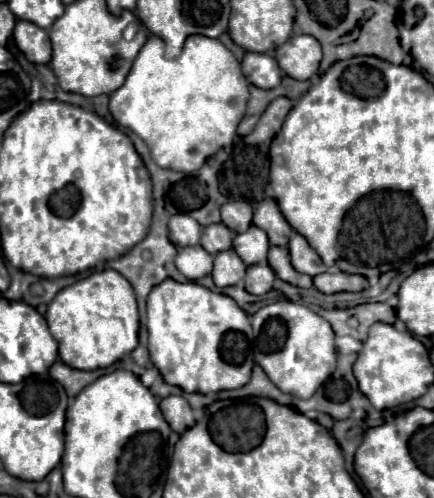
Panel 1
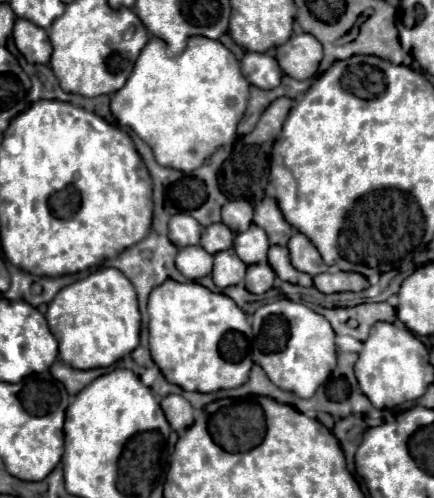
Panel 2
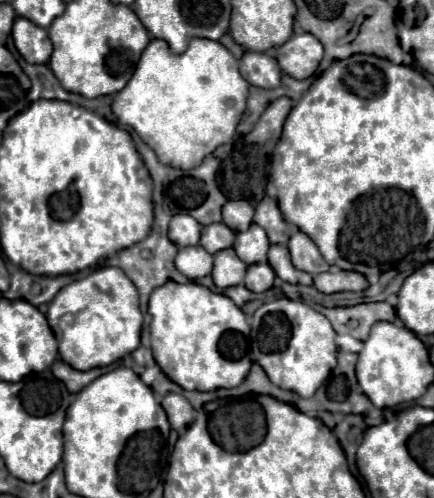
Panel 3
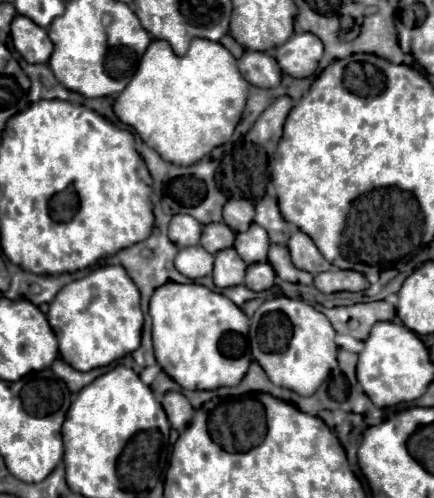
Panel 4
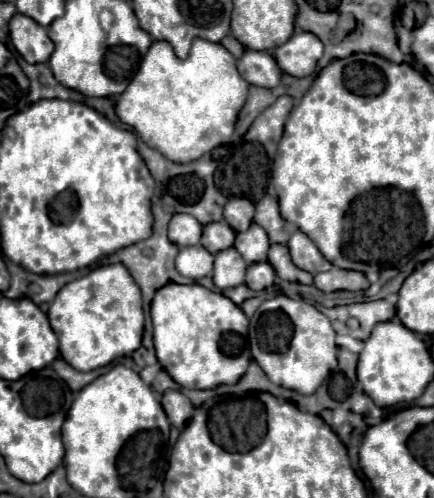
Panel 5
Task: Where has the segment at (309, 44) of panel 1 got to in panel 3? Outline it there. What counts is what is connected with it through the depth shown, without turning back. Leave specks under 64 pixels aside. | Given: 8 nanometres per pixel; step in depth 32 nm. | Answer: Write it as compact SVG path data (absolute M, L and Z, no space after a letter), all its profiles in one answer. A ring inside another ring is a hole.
M294 34L286 44L276 48L276 60L282 72L298 80L310 78L322 60L322 44L312 34Z

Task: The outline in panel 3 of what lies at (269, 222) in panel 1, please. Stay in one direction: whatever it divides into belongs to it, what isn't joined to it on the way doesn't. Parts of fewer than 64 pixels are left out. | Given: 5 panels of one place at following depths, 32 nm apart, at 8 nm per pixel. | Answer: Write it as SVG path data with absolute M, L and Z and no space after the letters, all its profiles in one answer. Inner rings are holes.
M264 196L258 202L254 222L260 224L268 232L268 238L272 244L288 244L290 234L292 234L292 226L282 218L276 198Z

